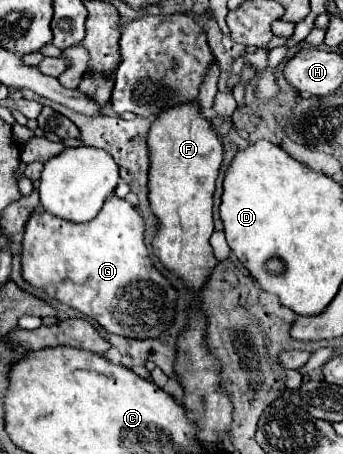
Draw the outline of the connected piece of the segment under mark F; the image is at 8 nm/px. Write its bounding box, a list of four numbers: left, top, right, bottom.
[147,103,223,287]

